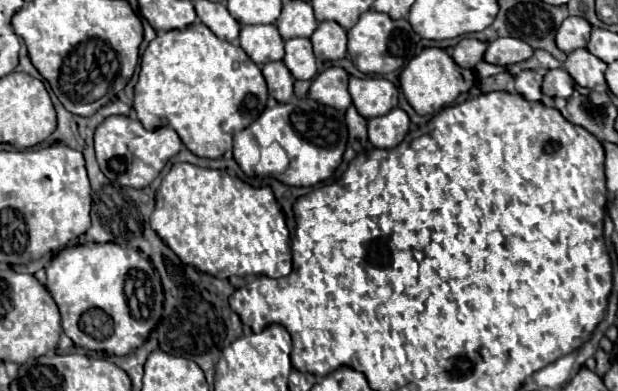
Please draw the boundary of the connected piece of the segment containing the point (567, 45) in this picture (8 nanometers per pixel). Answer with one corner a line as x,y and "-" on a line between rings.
571,16
563,22
563,26
557,30
557,46
565,54
585,48
591,36
591,24
585,18

